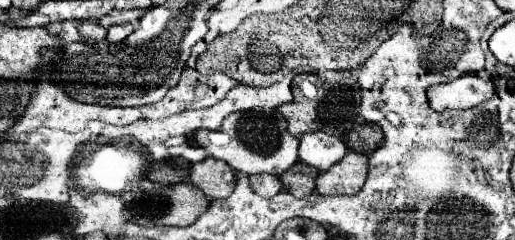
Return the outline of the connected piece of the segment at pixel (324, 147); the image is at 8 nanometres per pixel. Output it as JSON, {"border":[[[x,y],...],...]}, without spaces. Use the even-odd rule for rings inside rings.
{"border":[[[322,131],[306,133],[298,141],[298,157],[300,157],[300,161],[310,165],[310,167],[316,167],[318,171],[330,169],[346,153],[348,153],[348,149],[338,137],[326,135]]]}

